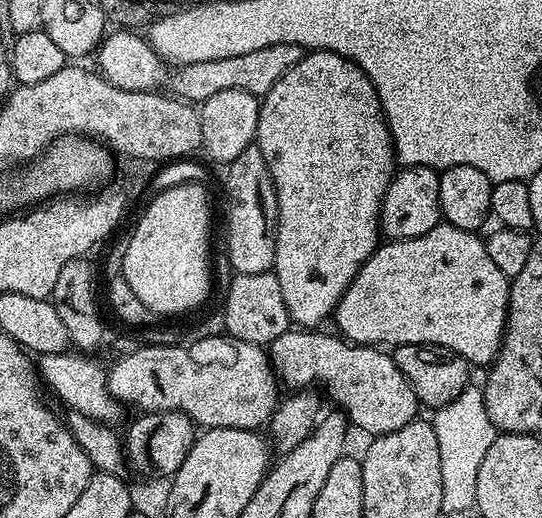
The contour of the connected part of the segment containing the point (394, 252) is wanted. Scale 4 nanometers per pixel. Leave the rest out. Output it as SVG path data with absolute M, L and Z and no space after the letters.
M439 224L420 236L412 236L410 239L386 240L372 252L372 256L360 268L360 272L352 280L352 284L344 292L344 296L338 301L332 315L332 322L338 325L337 333L345 338L347 343L359 346L376 346L379 348L393 348L395 346L443 346L452 352L456 352L470 363L471 367L489 367L502 347L502 335L506 332L506 311L510 308L510 283L500 268L488 257L488 248L485 241L475 231L461 230L449 224Z

